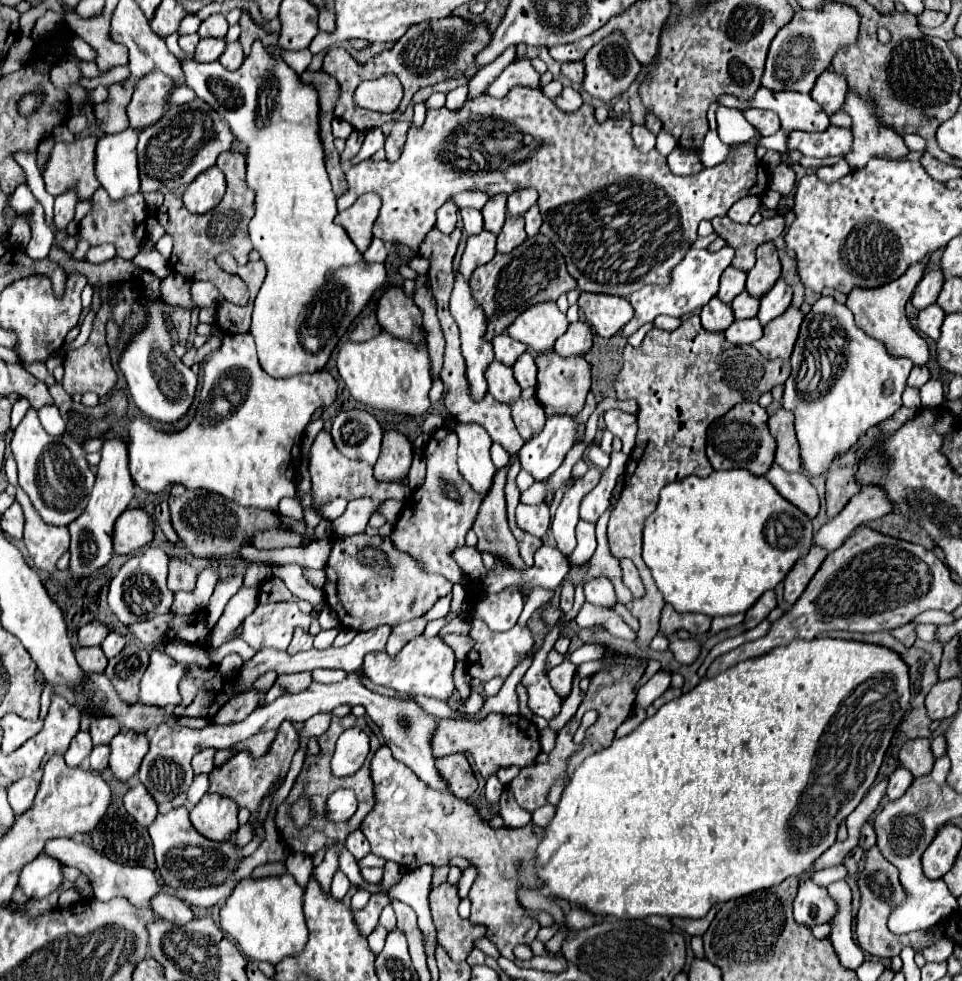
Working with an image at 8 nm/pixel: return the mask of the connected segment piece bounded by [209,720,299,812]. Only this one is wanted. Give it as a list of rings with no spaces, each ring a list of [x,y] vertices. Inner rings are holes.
[[[283,720],[283,724],[277,728],[275,740],[271,742],[269,750],[261,758],[253,758],[251,752],[243,750],[243,752],[235,754],[219,770],[213,770],[209,792],[221,794],[221,796],[229,796],[229,798],[233,798],[237,802],[239,808],[247,808],[251,812],[257,812],[261,802],[265,800],[265,796],[271,792],[271,788],[275,784],[279,784],[281,780],[285,780],[297,744],[299,744],[299,736],[297,736],[295,726],[289,720]]]

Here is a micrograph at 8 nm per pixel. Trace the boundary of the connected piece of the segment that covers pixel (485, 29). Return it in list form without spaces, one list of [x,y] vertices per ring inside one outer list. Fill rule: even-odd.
[[[447,16],[443,20],[427,20],[427,22],[413,24],[405,32],[405,36],[399,42],[395,42],[393,48],[383,50],[381,54],[369,58],[365,64],[359,64],[353,58],[353,54],[345,48],[331,48],[325,56],[323,70],[329,72],[331,76],[335,76],[339,80],[339,86],[341,86],[341,96],[339,96],[337,106],[335,106],[335,116],[341,118],[341,120],[347,120],[355,130],[369,130],[369,128],[381,126],[389,120],[397,120],[405,112],[407,104],[411,102],[413,94],[419,88],[433,86],[437,82],[449,80],[449,78],[471,78],[471,76],[475,76],[477,70],[479,70],[479,66],[475,64],[475,58],[491,42],[491,38],[493,38],[493,32],[489,28],[489,22],[485,22],[485,20],[473,22],[473,20],[467,20],[467,18],[461,18],[461,16]],[[389,72],[395,74],[403,84],[405,94],[403,94],[401,106],[391,114],[359,108],[353,100],[357,86],[363,80],[379,78],[379,76],[389,74]]]

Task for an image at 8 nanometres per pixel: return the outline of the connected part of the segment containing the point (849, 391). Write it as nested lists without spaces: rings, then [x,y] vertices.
[[[821,296],[811,306],[811,312],[805,316],[803,324],[825,324],[825,334],[845,334],[845,344],[841,350],[841,374],[817,400],[805,400],[799,396],[795,388],[795,378],[801,366],[799,362],[803,362],[805,354],[805,342],[813,340],[811,328],[803,326],[791,356],[793,372],[785,382],[785,392],[781,400],[783,408],[795,414],[795,432],[801,444],[801,462],[811,474],[823,474],[837,454],[855,446],[863,432],[867,432],[871,426],[877,426],[881,420],[891,416],[901,406],[901,394],[907,386],[913,362],[909,358],[889,354],[885,344],[867,336],[863,330],[859,330],[857,336],[853,312],[845,304],[835,302],[833,296]]]

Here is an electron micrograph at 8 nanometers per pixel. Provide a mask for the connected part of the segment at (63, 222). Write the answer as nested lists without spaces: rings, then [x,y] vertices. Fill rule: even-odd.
[[[67,190],[65,194],[55,198],[55,226],[63,228],[73,220],[75,216],[75,204],[77,204],[77,192]]]

